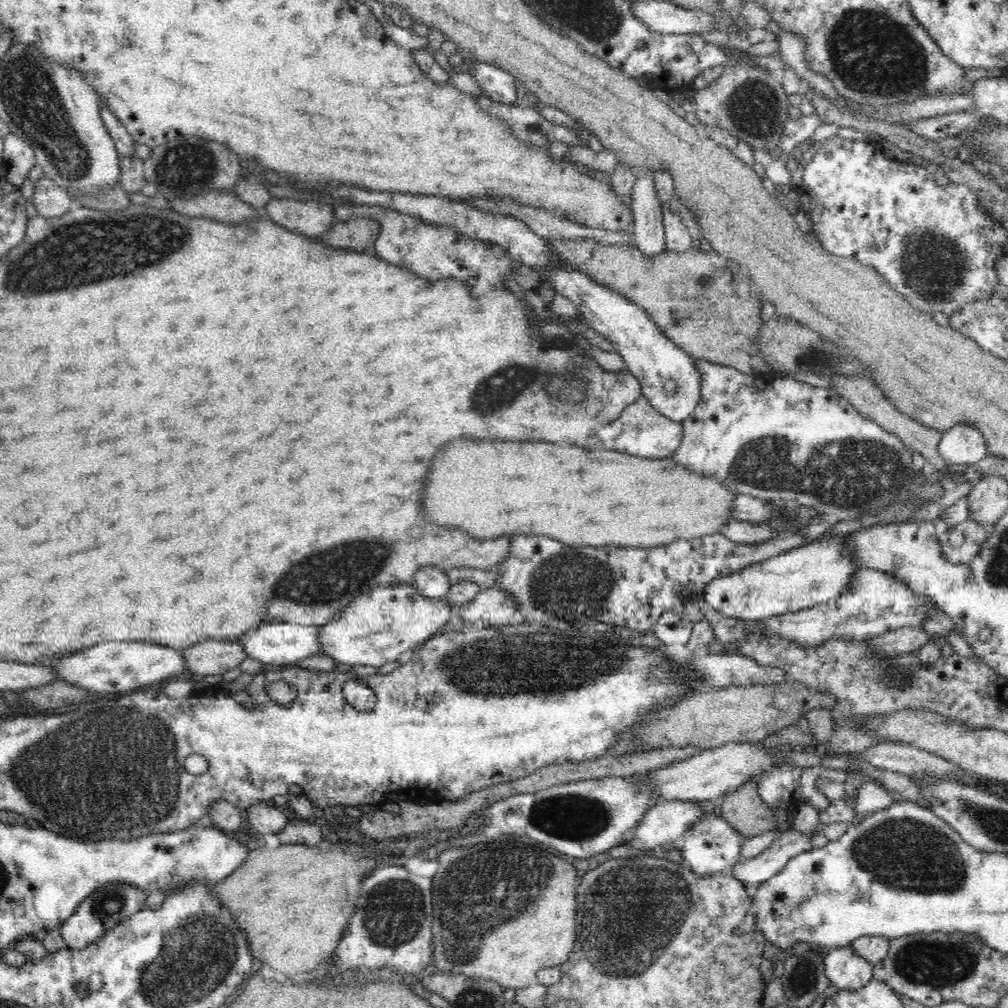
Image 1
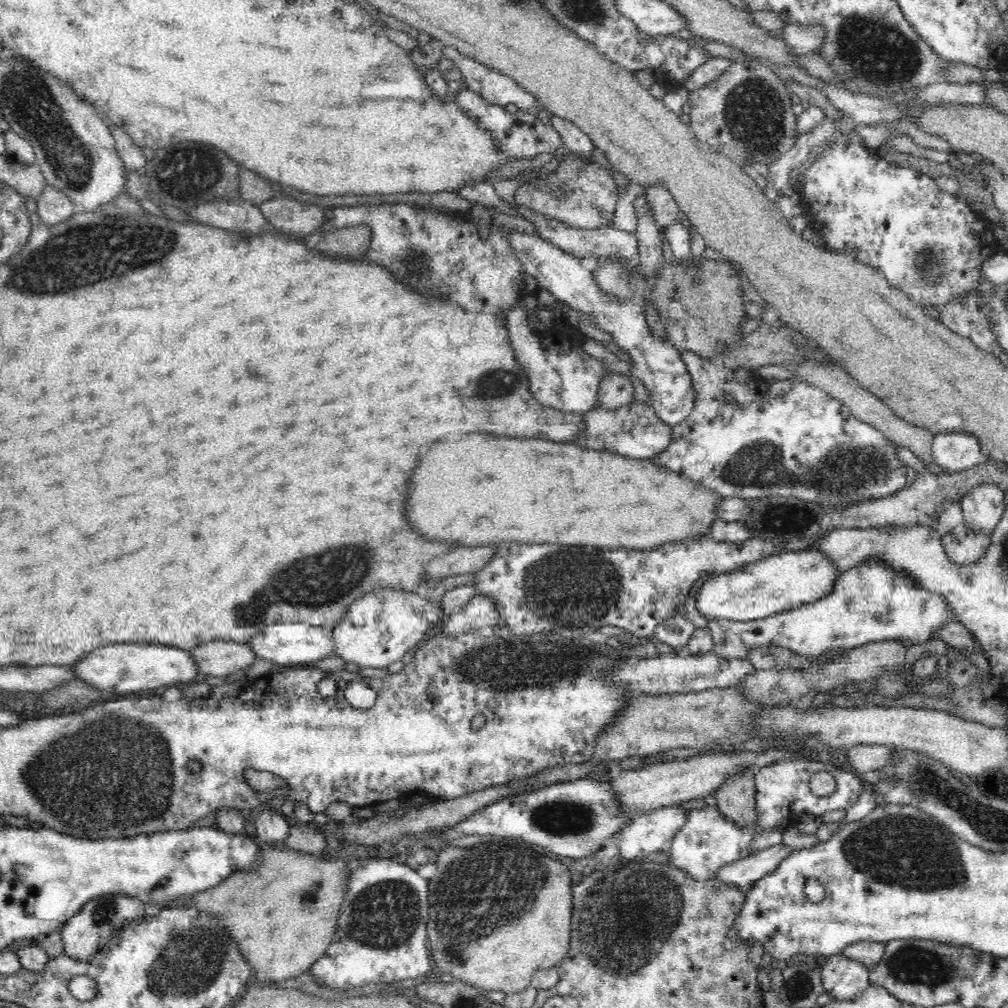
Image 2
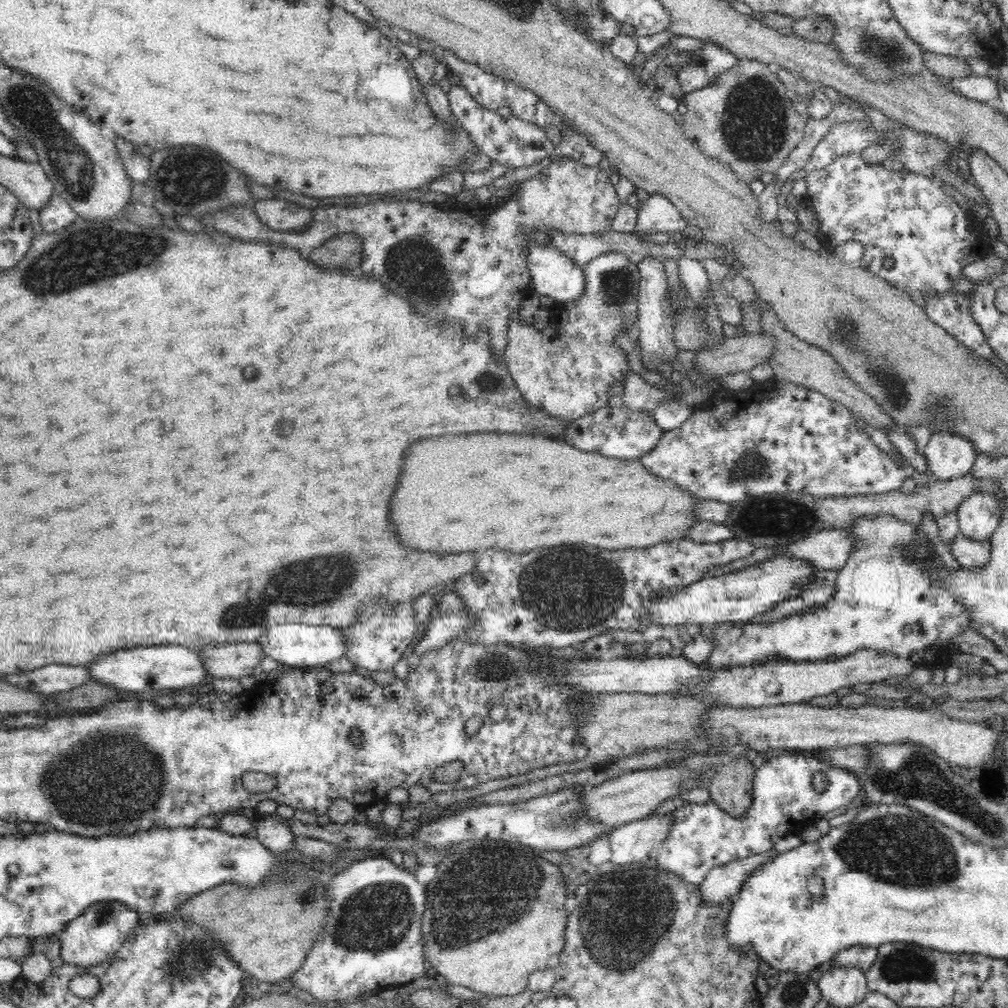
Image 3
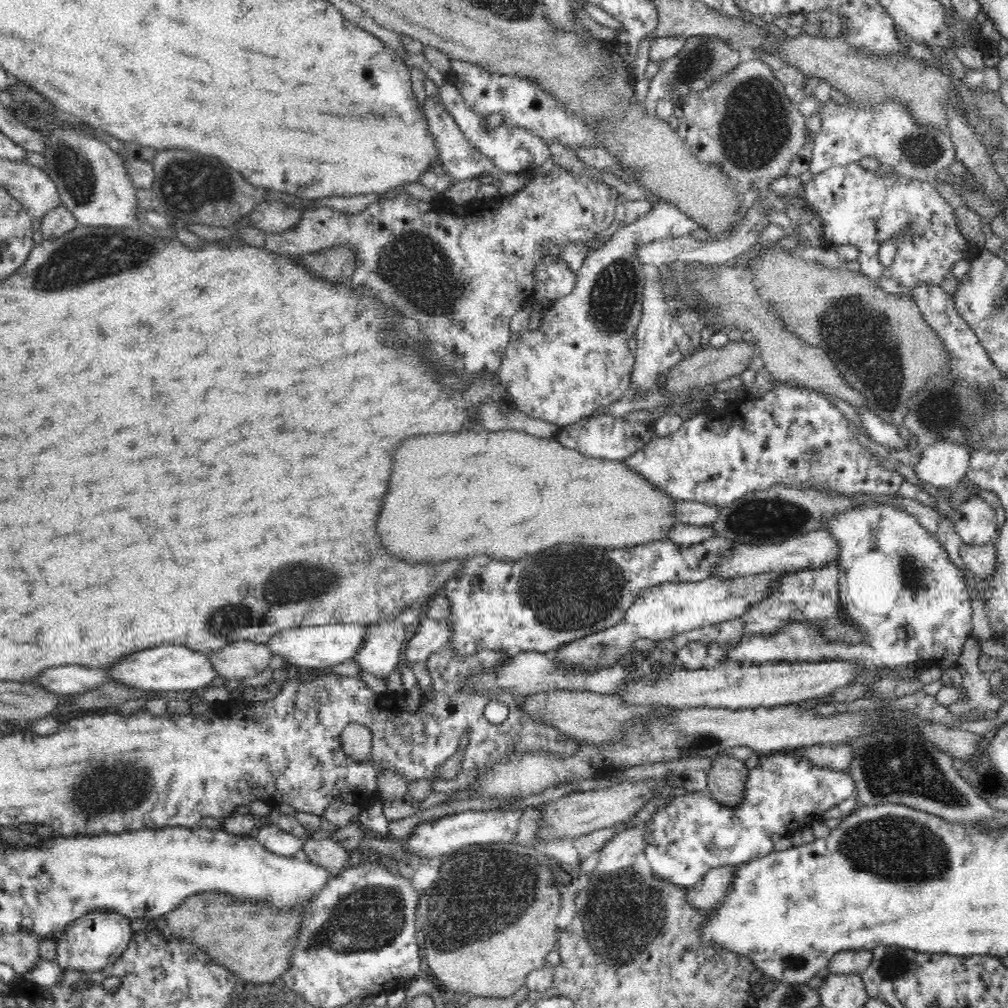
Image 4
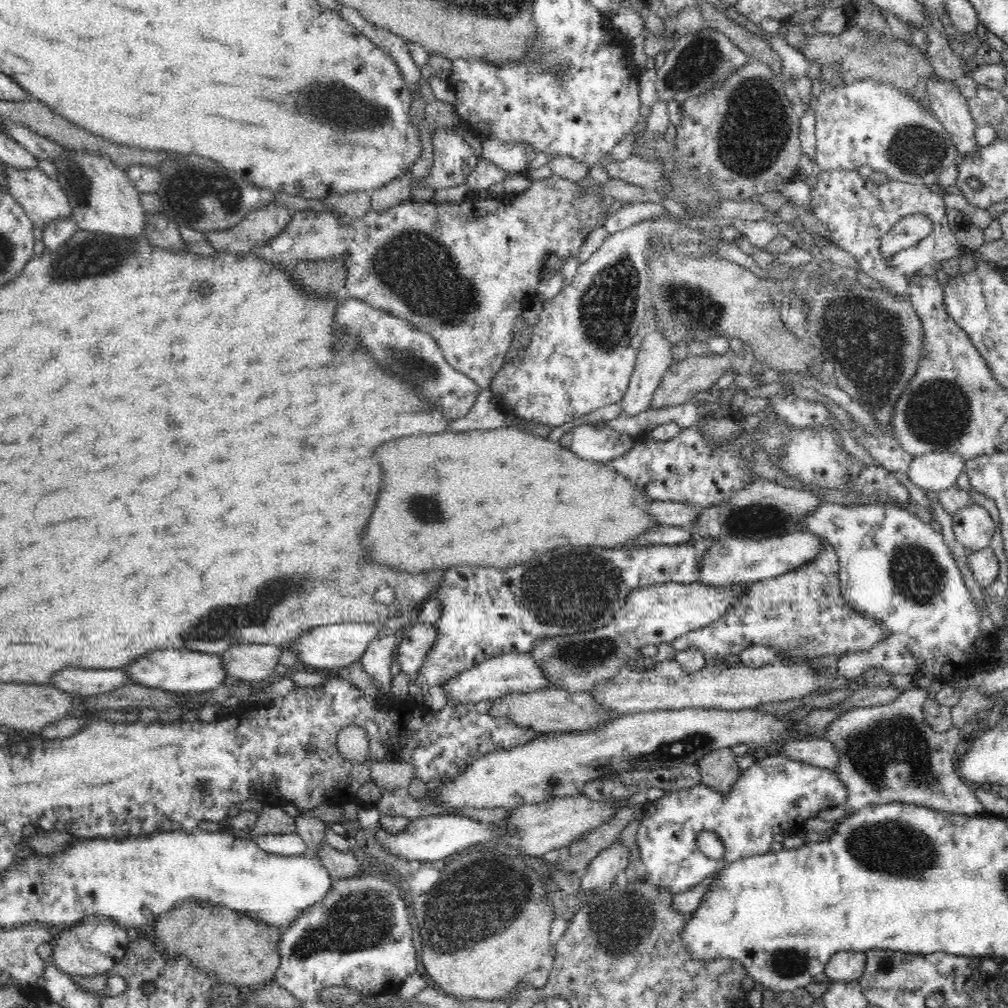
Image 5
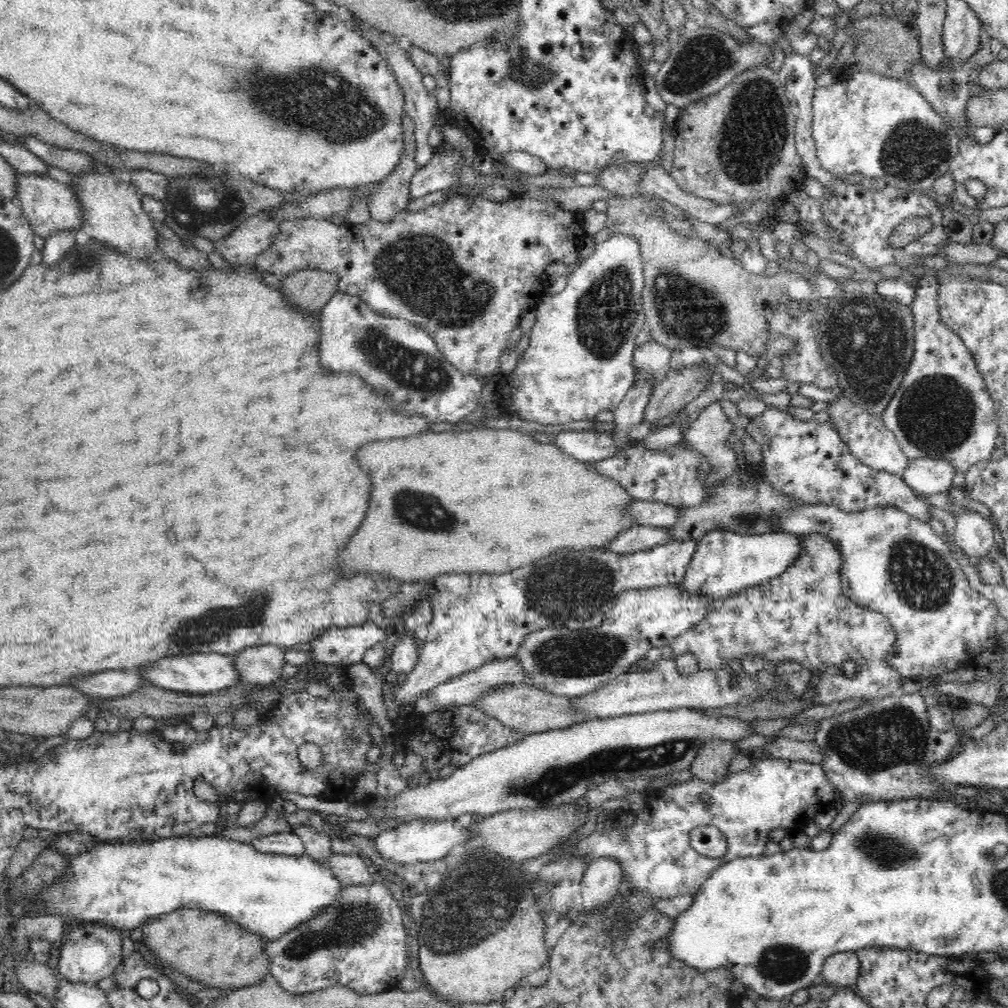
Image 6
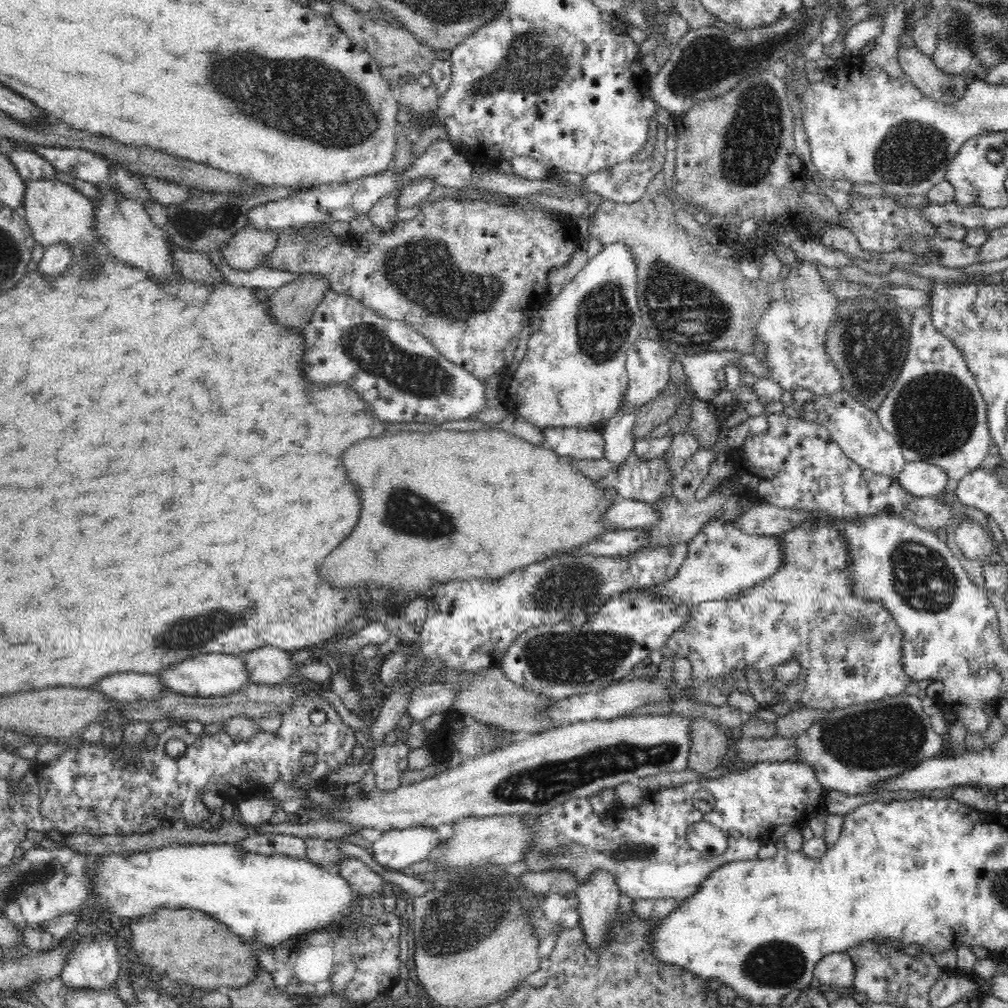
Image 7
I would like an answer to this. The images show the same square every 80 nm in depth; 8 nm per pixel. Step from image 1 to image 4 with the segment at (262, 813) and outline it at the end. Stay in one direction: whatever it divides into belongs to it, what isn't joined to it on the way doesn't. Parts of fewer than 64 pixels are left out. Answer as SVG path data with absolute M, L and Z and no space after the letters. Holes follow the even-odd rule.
M261 823L257 834L257 841L264 849L280 856L292 857L302 855L307 838L300 838L282 831L274 825Z

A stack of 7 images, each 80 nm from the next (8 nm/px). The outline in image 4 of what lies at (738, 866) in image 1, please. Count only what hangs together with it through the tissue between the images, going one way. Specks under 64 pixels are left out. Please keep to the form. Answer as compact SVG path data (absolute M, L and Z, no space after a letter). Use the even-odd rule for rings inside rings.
M734 865L713 868L700 882L686 888L686 901L694 909L708 910L716 906L730 890Z

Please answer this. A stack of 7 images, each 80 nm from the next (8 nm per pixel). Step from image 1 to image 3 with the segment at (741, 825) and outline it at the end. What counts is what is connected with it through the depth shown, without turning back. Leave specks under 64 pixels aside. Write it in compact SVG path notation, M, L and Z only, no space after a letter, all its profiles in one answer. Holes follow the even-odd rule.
M735 758L723 763L712 774L707 786L710 798L732 817L746 815L752 804L752 761Z

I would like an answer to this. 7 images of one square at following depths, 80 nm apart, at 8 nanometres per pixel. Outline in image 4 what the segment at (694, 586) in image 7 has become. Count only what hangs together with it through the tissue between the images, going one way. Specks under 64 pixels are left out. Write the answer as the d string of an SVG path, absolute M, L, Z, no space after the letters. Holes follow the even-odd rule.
M823 530L811 531L796 537L785 539L782 543L765 543L764 545L734 543L715 563L710 576L716 579L730 577L758 576L762 574L797 573L805 569L818 569L827 563L839 560L839 547L830 533Z

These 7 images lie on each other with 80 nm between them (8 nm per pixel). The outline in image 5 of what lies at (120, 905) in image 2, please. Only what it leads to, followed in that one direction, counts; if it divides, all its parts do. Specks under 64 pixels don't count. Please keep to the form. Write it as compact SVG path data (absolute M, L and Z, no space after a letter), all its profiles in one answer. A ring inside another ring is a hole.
M89 916L70 928L59 932L53 942L51 963L60 972L74 977L97 977L112 970L125 955L128 947L128 932L112 923L112 919L102 916Z

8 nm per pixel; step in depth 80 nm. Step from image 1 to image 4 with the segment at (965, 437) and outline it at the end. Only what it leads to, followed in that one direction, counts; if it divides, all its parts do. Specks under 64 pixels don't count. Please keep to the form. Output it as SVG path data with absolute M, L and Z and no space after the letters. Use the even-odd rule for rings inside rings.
M941 440L922 450L913 470L924 484L954 488L967 474L970 454L962 445Z

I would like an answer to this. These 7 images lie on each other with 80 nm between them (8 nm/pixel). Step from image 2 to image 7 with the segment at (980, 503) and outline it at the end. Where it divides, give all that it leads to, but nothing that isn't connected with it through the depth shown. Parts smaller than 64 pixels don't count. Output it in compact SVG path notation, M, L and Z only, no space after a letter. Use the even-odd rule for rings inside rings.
M971 518L959 526L955 530L955 544L962 555L970 561L988 562L994 553L994 546L984 528Z

